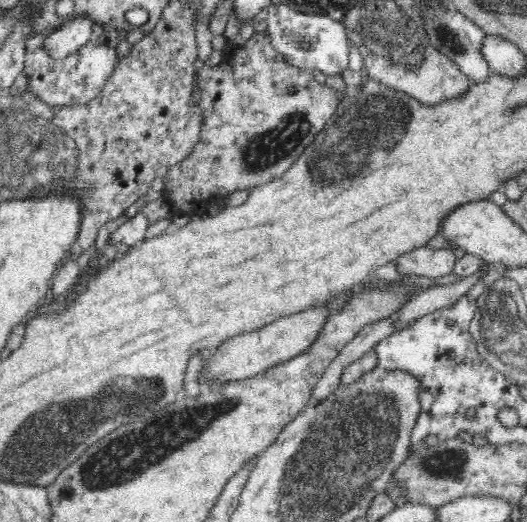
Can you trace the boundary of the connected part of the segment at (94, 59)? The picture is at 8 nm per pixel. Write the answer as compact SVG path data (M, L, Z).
M89 41L85 45L82 45L79 51L74 53L67 60L61 59L61 61L55 61L55 59L47 57L47 55L41 51L41 47L28 52L25 54L25 57L24 71L30 78L27 84L39 86L39 92L41 92L43 96L47 96L49 100L55 101L55 104L84 104L89 102L89 99L93 99L102 90L102 87L107 81L113 77L115 66L118 65L118 63L115 62L114 48L94 41Z

